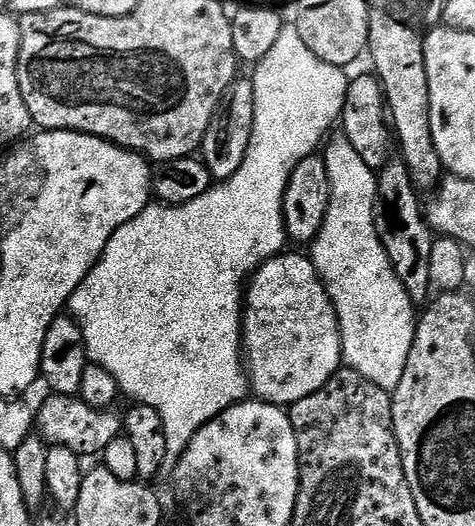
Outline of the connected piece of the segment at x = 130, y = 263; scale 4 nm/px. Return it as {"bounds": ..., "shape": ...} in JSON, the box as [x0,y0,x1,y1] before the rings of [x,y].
{"bounds":[68,24,348,479],"shape":[[[283,24],[280,36],[276,39],[272,49],[264,55],[264,59],[253,66],[252,80],[254,82],[254,98],[256,99],[256,115],[254,116],[254,130],[252,139],[248,143],[248,151],[244,155],[244,163],[240,163],[240,171],[232,175],[228,180],[215,184],[206,193],[200,195],[183,205],[168,205],[163,203],[151,203],[146,206],[136,219],[124,223],[108,239],[108,247],[100,255],[100,259],[92,267],[92,271],[76,287],[76,291],[70,296],[68,302],[69,312],[82,329],[84,343],[86,344],[86,356],[93,364],[100,365],[116,379],[119,390],[126,393],[139,405],[156,407],[160,419],[164,419],[164,435],[168,439],[168,451],[164,455],[164,467],[161,476],[166,479],[173,478],[174,468],[184,455],[188,443],[192,443],[192,435],[225,410],[229,405],[247,398],[248,390],[252,382],[248,376],[248,365],[244,360],[244,342],[242,340],[242,315],[244,312],[244,286],[254,276],[254,270],[258,269],[269,257],[276,257],[287,248],[288,238],[284,227],[284,191],[288,187],[288,179],[300,163],[300,159],[311,156],[314,149],[323,144],[324,138],[339,124],[344,99],[346,98],[346,86],[348,84],[348,73],[345,68],[329,65],[324,59],[320,59],[304,43],[297,24]]]}

